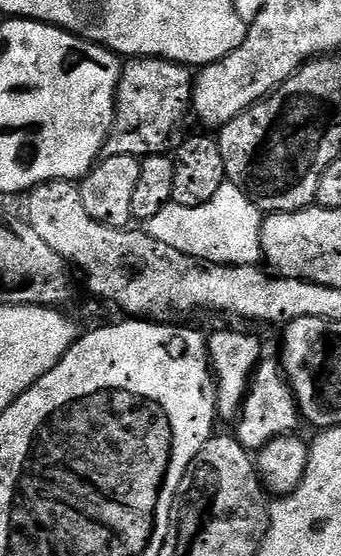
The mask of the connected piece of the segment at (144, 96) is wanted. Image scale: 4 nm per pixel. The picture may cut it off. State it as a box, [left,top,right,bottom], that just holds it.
[103,57,192,155]

